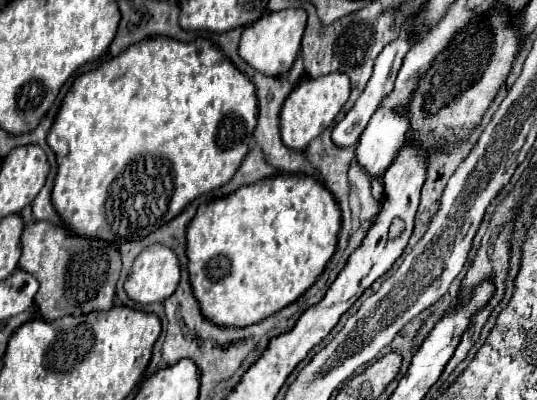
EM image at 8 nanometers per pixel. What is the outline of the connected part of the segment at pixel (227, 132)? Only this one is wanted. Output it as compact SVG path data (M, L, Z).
M150 37L150 39L138 41L130 45L126 51L122 51L118 57L100 65L98 69L80 75L74 81L72 91L64 97L62 107L56 115L56 121L48 133L48 145L52 147L58 159L58 173L54 179L52 203L58 215L62 217L62 221L70 227L70 231L76 231L76 235L98 237L110 243L142 239L150 235L152 231L156 231L158 227L162 227L164 223L168 223L170 219L174 219L196 197L228 183L228 179L232 179L244 155L248 153L248 139L252 137L254 127L256 127L256 89L242 71L238 71L232 63L228 63L228 57L214 43L210 43L208 39L182 43L170 37Z

